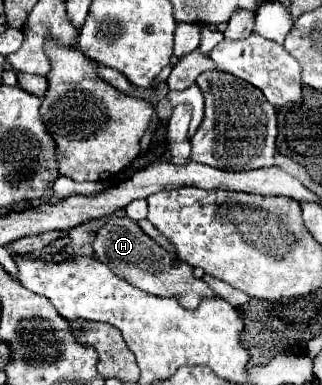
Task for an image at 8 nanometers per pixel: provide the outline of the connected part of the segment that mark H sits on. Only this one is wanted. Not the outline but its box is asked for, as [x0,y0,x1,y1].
[92,217,214,311]

